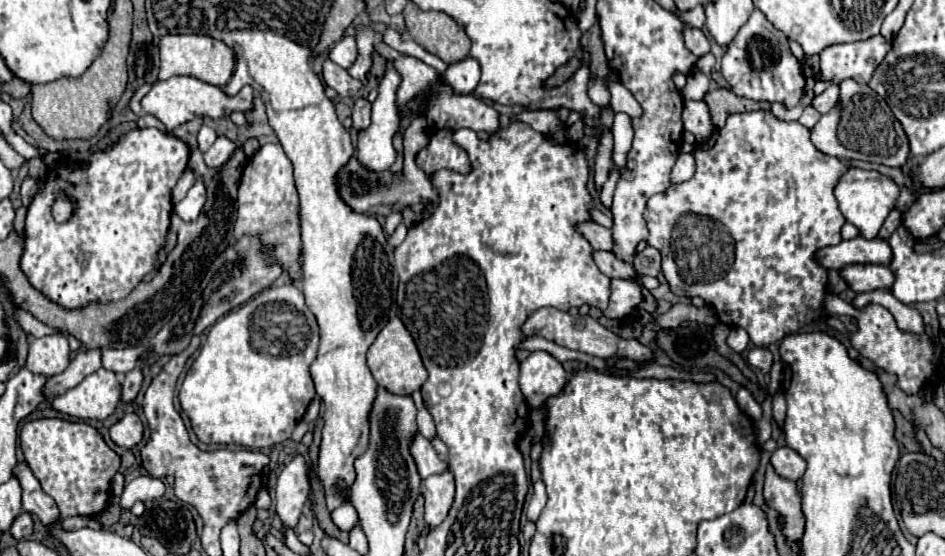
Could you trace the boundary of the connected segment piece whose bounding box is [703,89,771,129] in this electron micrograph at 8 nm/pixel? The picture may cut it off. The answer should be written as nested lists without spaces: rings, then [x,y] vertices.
[[[715,89],[715,91],[709,91],[705,97],[703,97],[711,109],[711,117],[713,117],[713,125],[715,127],[723,127],[725,125],[725,119],[727,115],[733,115],[733,113],[747,113],[747,111],[769,111],[771,109],[771,103],[767,101],[751,101],[751,99],[743,99],[743,97],[737,97],[735,93],[731,93],[729,89]]]

